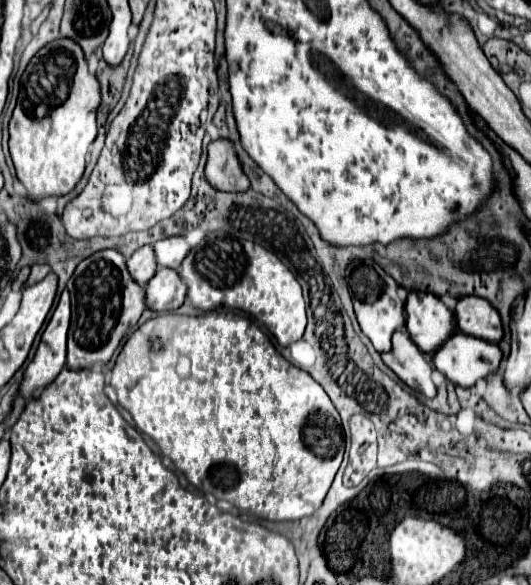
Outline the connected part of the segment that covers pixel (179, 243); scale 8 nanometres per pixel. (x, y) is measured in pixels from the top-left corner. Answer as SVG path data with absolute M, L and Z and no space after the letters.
M173 235L167 239L161 239L155 243L155 255L157 255L157 263L161 267L171 267L177 269L181 265L181 261L187 257L189 253L189 243L181 237L181 235Z

